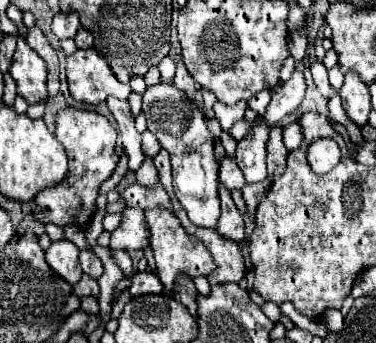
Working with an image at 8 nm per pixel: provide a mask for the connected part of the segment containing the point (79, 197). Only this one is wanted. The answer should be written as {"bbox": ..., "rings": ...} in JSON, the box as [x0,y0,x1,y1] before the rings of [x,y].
{"bbox":[34,107,120,229],"rings":[[[66,107],[56,117],[56,139],[64,145],[68,155],[68,177],[62,181],[62,185],[56,185],[56,189],[44,189],[34,201],[38,207],[44,207],[46,213],[36,215],[36,219],[44,223],[54,223],[58,227],[74,225],[78,229],[84,229],[90,223],[90,217],[96,209],[96,197],[100,185],[114,173],[116,163],[120,155],[116,155],[116,137],[118,131],[112,127],[112,123],[96,113],[86,109],[72,109]]]}

